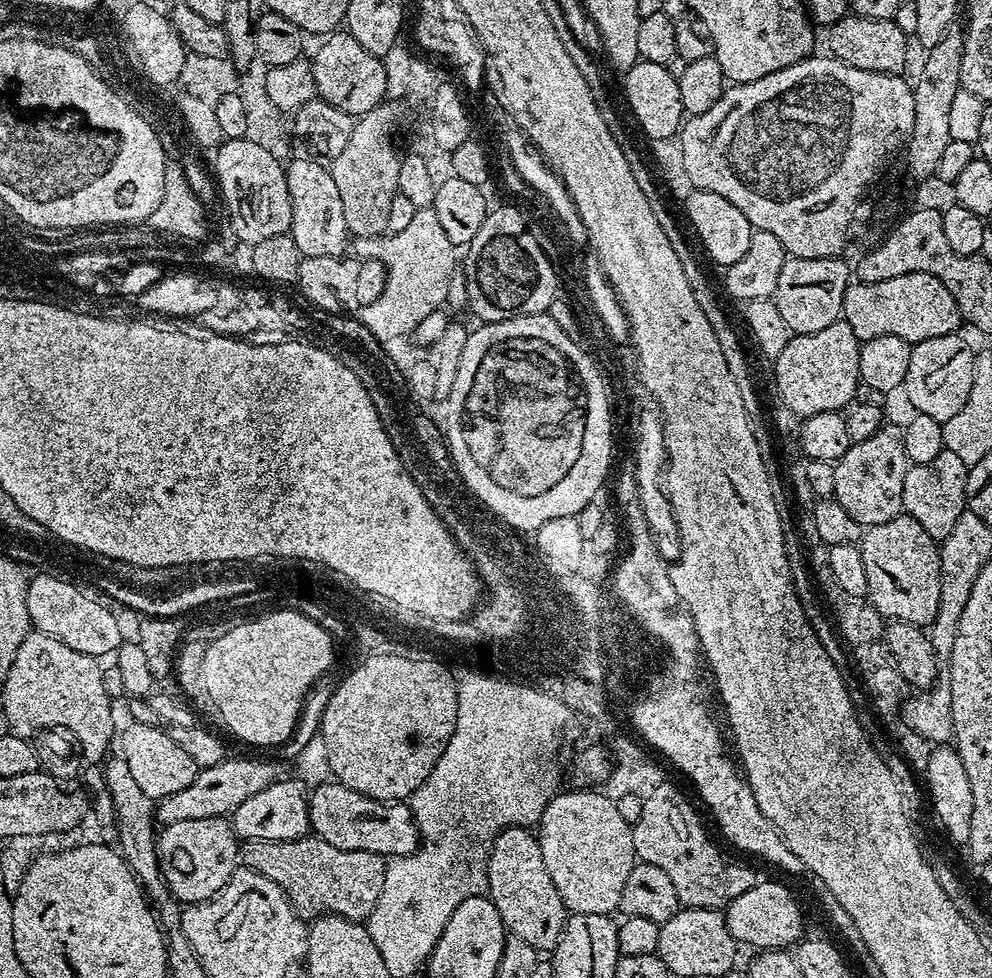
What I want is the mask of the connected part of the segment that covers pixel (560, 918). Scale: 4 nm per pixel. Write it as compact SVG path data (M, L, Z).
M527 827L503 828L492 849L488 851L488 899L494 902L508 936L517 936L526 942L537 954L551 953L562 938L564 923L569 918L569 911L546 870L546 858L542 858L540 841L532 836Z

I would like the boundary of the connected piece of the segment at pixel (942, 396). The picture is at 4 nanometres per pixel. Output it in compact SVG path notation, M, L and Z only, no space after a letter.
M951 332L942 338L926 338L912 345L902 395L913 404L916 412L926 414L943 425L954 418L962 406L966 406L966 398L970 398L970 386L974 386L975 365L974 348L960 334Z

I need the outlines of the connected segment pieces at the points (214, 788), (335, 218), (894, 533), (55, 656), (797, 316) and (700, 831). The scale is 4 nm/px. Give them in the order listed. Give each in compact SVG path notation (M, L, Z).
M244 756L237 760L222 759L214 766L199 769L194 782L190 782L186 790L177 790L175 794L163 796L156 804L156 819L161 825L167 826L194 818L227 817L235 808L242 806L246 798L266 790L266 786L281 779L281 776L279 766L268 760L247 760Z
M319 159L294 160L286 164L286 182L289 184L290 202L293 204L293 220L290 234L298 246L301 257L330 255L343 257L350 248L350 235L342 210L341 195L334 184L329 169Z
M902 514L898 518L890 518L890 522L882 522L873 528L865 527L858 541L858 547L862 554L862 566L866 566L866 593L867 603L871 604L872 609L883 616L885 621L901 620L910 624L918 624L921 626L931 626L934 618L938 614L938 594L940 593L940 550L937 541L930 538L930 534L926 534L926 530L922 530L922 525L914 522L914 518L910 518L907 514Z
M29 632L22 646L18 646L18 654L14 654L10 674L2 686L4 716L12 727L9 729L15 735L32 738L44 728L66 726L74 730L85 761L103 761L109 755L108 747L111 744L113 747L117 732L112 717L114 700L104 685L105 669L100 664L97 657L70 650L66 642L58 642L50 634Z
M797 256L785 259L782 271L778 273L778 286L771 299L776 301L778 314L782 314L789 333L797 336L814 334L818 330L826 330L835 320L841 319L844 310L844 291L850 283L850 268L843 264L843 259L831 256L830 258L798 258Z
M664 783L642 802L642 814L638 817L638 822L632 825L637 861L660 867L670 877L670 882L674 882L674 890L678 890L678 898L683 907L727 909L728 903L738 898L738 894L746 894L750 886L758 883L758 876L755 876L746 865L735 864L720 853L719 846L708 837L708 832L704 829L699 814L696 813L697 805L695 803L692 805L672 784Z

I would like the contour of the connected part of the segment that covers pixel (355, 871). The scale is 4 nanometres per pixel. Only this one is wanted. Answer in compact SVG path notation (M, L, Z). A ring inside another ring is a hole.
M309 834L297 840L254 838L243 841L242 864L278 882L288 895L292 909L302 918L341 916L347 920L367 921L378 906L382 882L386 882L385 857L366 850L338 850L330 842Z

